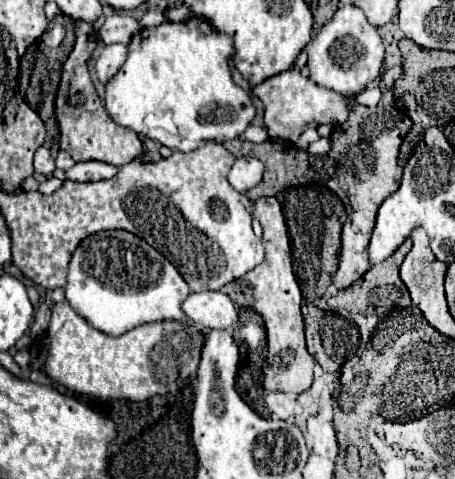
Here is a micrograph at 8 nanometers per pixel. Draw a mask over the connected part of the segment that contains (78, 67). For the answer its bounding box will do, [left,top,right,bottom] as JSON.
[55,21,143,165]

